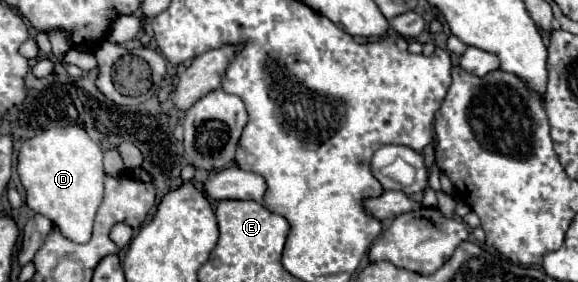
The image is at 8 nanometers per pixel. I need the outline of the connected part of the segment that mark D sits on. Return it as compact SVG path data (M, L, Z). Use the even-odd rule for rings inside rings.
M59 126L25 140L19 158L17 174L27 192L27 206L37 214L59 224L61 232L75 240L87 242L95 212L103 200L103 152L87 132L79 126Z

